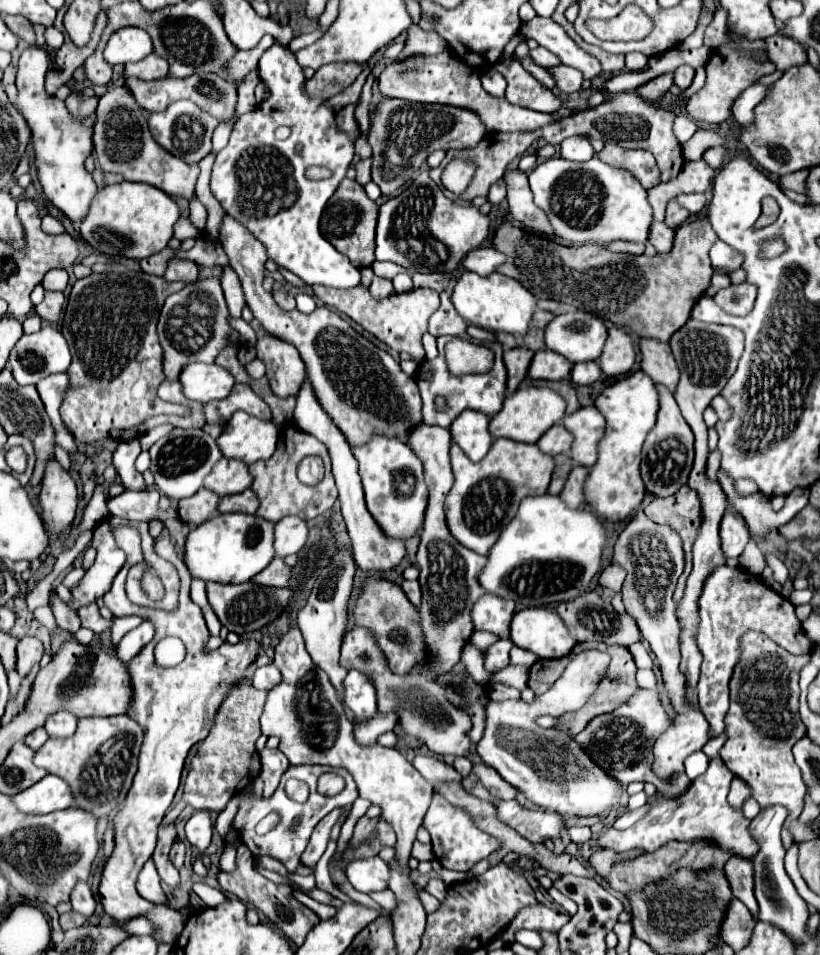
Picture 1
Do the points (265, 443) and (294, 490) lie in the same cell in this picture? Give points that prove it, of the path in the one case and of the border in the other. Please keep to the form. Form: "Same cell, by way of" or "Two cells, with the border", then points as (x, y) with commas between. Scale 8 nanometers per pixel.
Two cells, with the border (248, 465), (253, 465), (255, 462), (261, 460), (268, 460), (269, 458), (271, 458), (271, 456), (275, 453), (277, 442), (280, 438), (280, 431)

